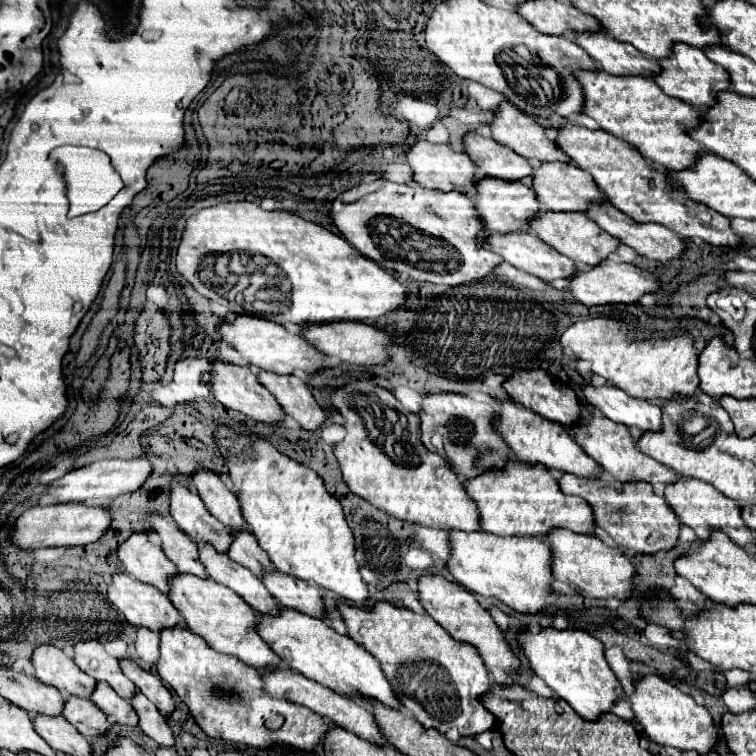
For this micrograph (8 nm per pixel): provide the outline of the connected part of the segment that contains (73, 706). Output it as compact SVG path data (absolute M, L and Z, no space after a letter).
M74 695L66 697L62 715L86 737L104 735L110 727L110 723L106 721L106 715L98 707L94 707L94 703Z

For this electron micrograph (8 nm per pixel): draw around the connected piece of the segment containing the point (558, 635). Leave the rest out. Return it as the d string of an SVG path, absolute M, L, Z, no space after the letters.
M542 627L538 635L530 635L524 629L518 629L516 635L518 645L526 655L534 675L540 677L578 715L594 719L598 711L610 711L612 703L624 697L620 681L616 679L616 675L604 659L602 643L588 631Z

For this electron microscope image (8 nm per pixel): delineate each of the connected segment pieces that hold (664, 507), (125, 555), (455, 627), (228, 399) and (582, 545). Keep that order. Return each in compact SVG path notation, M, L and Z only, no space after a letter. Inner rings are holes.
M602 471L594 479L584 479L578 475L562 473L562 477L558 479L558 485L566 495L582 497L592 507L596 525L600 525L618 545L622 545L626 549L632 549L636 553L668 551L674 547L674 543L678 539L680 521L674 515L674 511L670 509L670 505L666 503L666 499L654 493L650 483L644 483L644 481L622 483L622 481L606 477L606 473ZM652 533L658 533L660 541L650 541L648 537Z
M146 531L132 533L118 547L118 559L122 561L128 575L158 587L162 593L168 591L164 583L168 583L168 579L178 573L174 563L164 555L162 547L148 539Z
M422 575L422 577L418 577L416 591L418 591L418 601L426 609L426 613L430 613L432 619L436 623L440 623L454 639L474 645L478 649L482 661L486 663L486 667L494 671L496 683L506 683L506 675L514 673L516 667L520 665L520 661L510 651L502 631L498 629L498 625L494 623L490 613L474 597L474 593L468 591L466 587L462 587L460 583L444 579L442 575Z
M212 361L212 371L210 371L210 391L212 395L230 409L236 409L240 413L246 413L248 417L262 421L262 423L274 423L280 421L282 417L282 407L278 407L276 399L272 399L272 395L266 391L266 387L260 385L260 381L256 379L256 375L252 373L250 367L242 367L242 365L234 365L234 363L226 363L226 361Z
M556 527L546 535L552 549L552 577L568 583L572 589L580 591L584 597L618 597L626 599L632 593L632 575L636 573L632 561L620 551L606 545L594 535L574 533L562 527Z

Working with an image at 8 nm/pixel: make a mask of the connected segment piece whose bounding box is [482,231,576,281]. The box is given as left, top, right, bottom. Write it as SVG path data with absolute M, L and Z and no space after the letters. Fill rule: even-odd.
M518 231L518 233L506 233L506 235L488 235L482 241L482 247L488 251L498 253L504 261L510 265L536 275L544 281L552 279L564 279L574 275L576 267L574 261L560 255L556 249L540 241L536 235Z

